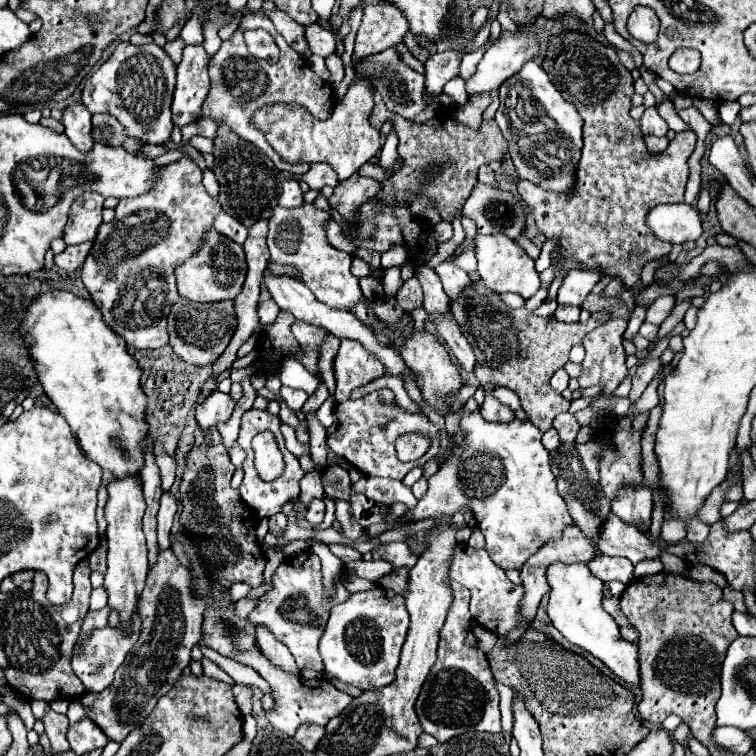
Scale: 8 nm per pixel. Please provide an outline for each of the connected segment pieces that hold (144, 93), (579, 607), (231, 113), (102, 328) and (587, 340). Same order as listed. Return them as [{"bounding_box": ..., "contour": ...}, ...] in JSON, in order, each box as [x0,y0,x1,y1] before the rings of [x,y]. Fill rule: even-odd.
[{"bounding_box":[82,43,176,145],"contour":[[[118,43],[114,53],[100,65],[100,69],[86,81],[82,89],[82,103],[88,111],[110,113],[128,131],[128,137],[140,139],[148,145],[162,145],[170,141],[174,123],[170,113],[172,93],[176,85],[176,65],[156,43],[136,47],[132,43]]]},{"bounding_box":[548,563,640,685],"contour":[[[554,563],[548,567],[548,585],[550,585],[550,603],[548,617],[552,625],[574,645],[586,649],[596,659],[600,659],[614,675],[618,675],[628,685],[640,685],[640,663],[638,663],[638,645],[624,641],[616,621],[602,609],[602,581],[596,579],[588,565],[574,563]]]},{"bounding_box":[204,11,334,173],"contour":[[[260,11],[260,13],[246,13],[240,21],[240,27],[234,31],[234,35],[228,41],[222,41],[222,47],[218,49],[218,53],[210,59],[210,93],[206,97],[204,103],[204,115],[210,115],[214,121],[222,121],[226,123],[238,137],[254,143],[256,147],[260,147],[274,163],[280,171],[288,171],[288,173],[306,173],[310,165],[289,164],[280,159],[280,155],[268,145],[268,141],[264,139],[264,135],[250,123],[252,115],[256,109],[266,107],[266,105],[274,105],[274,103],[288,103],[288,105],[300,105],[304,107],[310,115],[318,117],[318,119],[328,119],[334,111],[334,89],[332,85],[328,85],[326,81],[322,81],[312,69],[306,57],[300,57],[298,53],[294,53],[294,49],[284,41],[284,37],[276,31],[276,27],[272,25],[272,21]],[[246,29],[266,29],[276,45],[280,47],[280,59],[276,63],[266,63],[266,61],[258,61],[256,57],[252,57],[246,49],[244,43],[244,31]]]},{"bounding_box":[20,291,148,479],"contour":[[[52,291],[38,297],[30,305],[20,333],[26,341],[30,357],[34,361],[34,369],[40,377],[46,395],[50,397],[58,413],[68,421],[84,455],[98,463],[102,469],[108,469],[116,479],[136,475],[144,465],[142,445],[144,435],[148,435],[146,395],[140,387],[140,367],[134,361],[134,357],[128,355],[124,339],[104,323],[100,311],[92,301],[80,299],[70,291]]]},{"bounding_box":[578,317,628,397],"contour":[[[620,317],[620,319],[610,319],[608,323],[596,327],[594,331],[590,331],[584,339],[582,345],[586,349],[586,359],[582,363],[582,375],[578,379],[580,387],[592,387],[592,385],[602,385],[602,395],[604,397],[612,397],[612,391],[620,385],[620,381],[628,375],[628,369],[624,365],[624,349],[622,349],[622,335],[626,331],[628,319]]]}]

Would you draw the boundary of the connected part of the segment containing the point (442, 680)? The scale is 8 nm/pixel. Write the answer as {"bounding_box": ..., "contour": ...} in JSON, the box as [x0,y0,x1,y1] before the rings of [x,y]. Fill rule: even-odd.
{"bounding_box":[418,581,500,743],"contour":[[[450,581],[452,587],[452,607],[446,615],[446,623],[440,629],[440,643],[438,643],[438,659],[426,679],[418,695],[418,719],[426,733],[434,735],[440,743],[460,735],[464,729],[498,733],[500,731],[500,695],[488,665],[486,655],[476,647],[476,637],[470,629],[470,595],[468,591]]]}

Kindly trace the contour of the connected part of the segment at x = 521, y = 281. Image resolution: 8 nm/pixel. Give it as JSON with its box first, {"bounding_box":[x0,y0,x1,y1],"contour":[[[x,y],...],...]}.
{"bounding_box":[476,235,540,299],"contour":[[[478,235],[476,237],[476,259],[478,259],[478,273],[482,281],[494,289],[496,293],[518,293],[524,299],[530,299],[540,287],[540,275],[534,269],[534,259],[526,255],[526,251],[506,235]]]}

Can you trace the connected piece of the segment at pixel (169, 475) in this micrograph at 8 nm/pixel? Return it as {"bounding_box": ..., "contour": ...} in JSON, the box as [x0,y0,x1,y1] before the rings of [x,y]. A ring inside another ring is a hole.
{"bounding_box":[156,455,176,489],"contour":[[[156,455],[156,465],[160,469],[160,479],[162,479],[162,489],[170,489],[170,485],[174,483],[174,475],[176,475],[176,459],[168,457],[168,455]]]}

